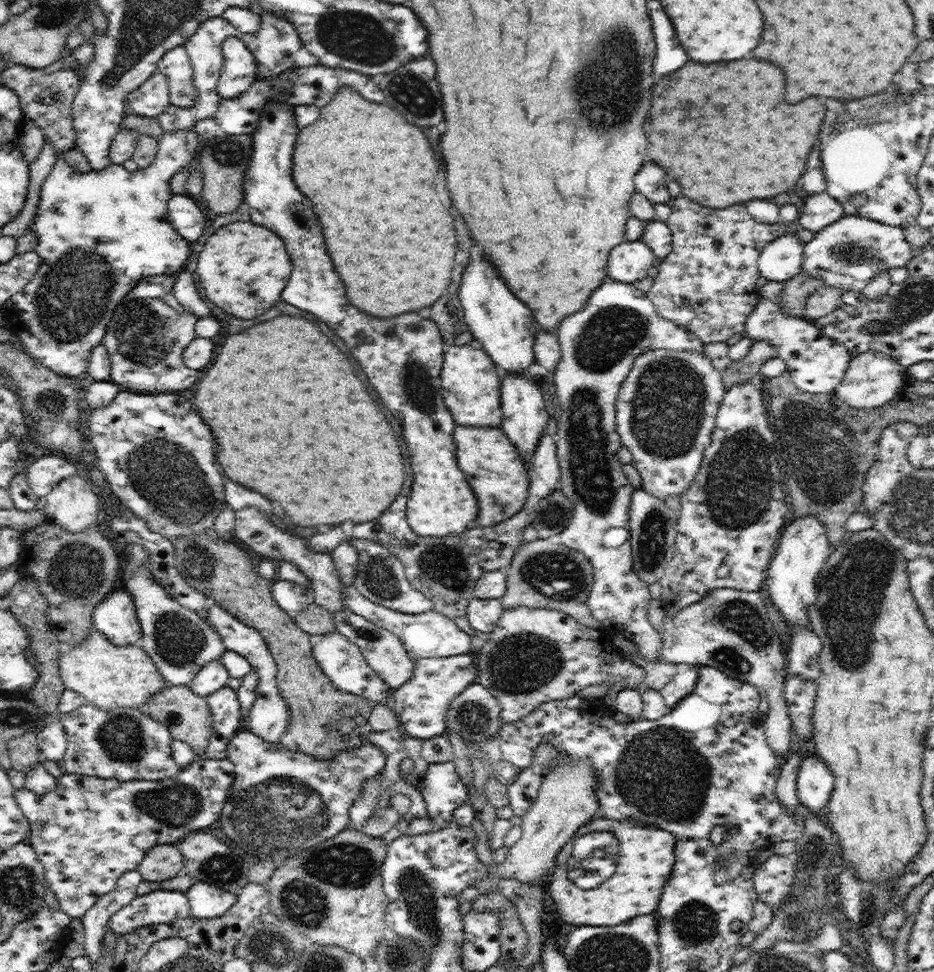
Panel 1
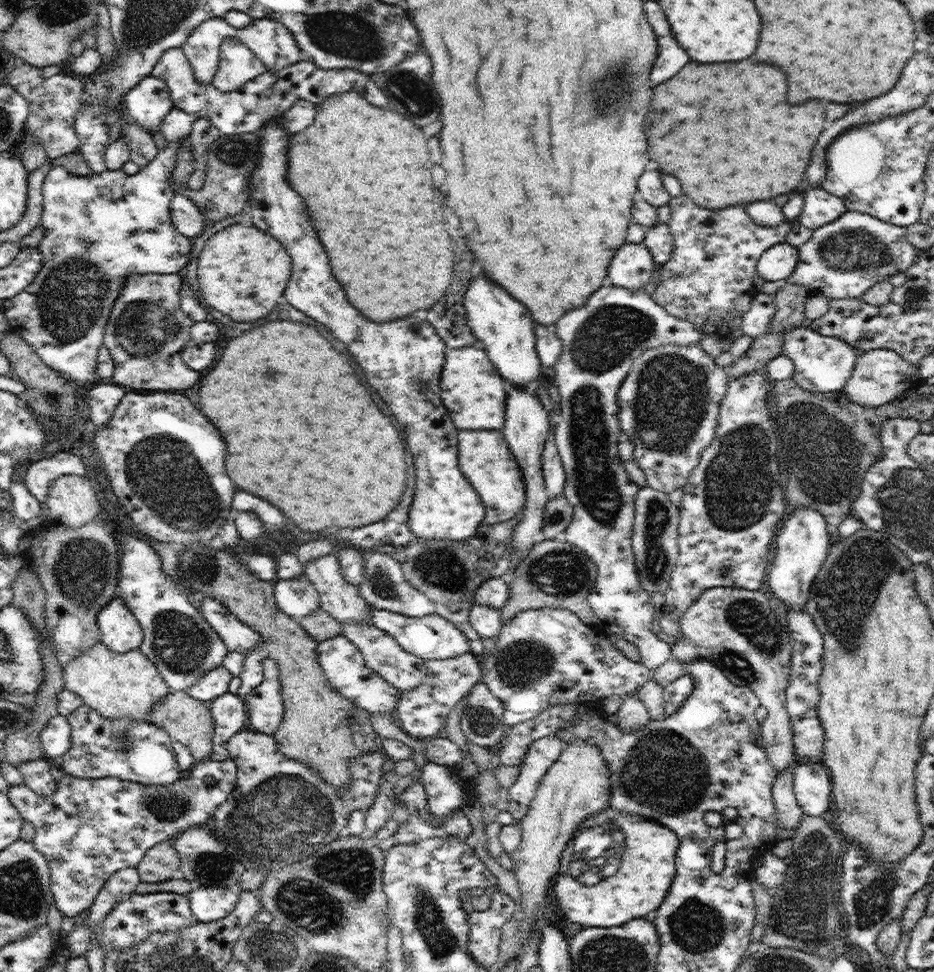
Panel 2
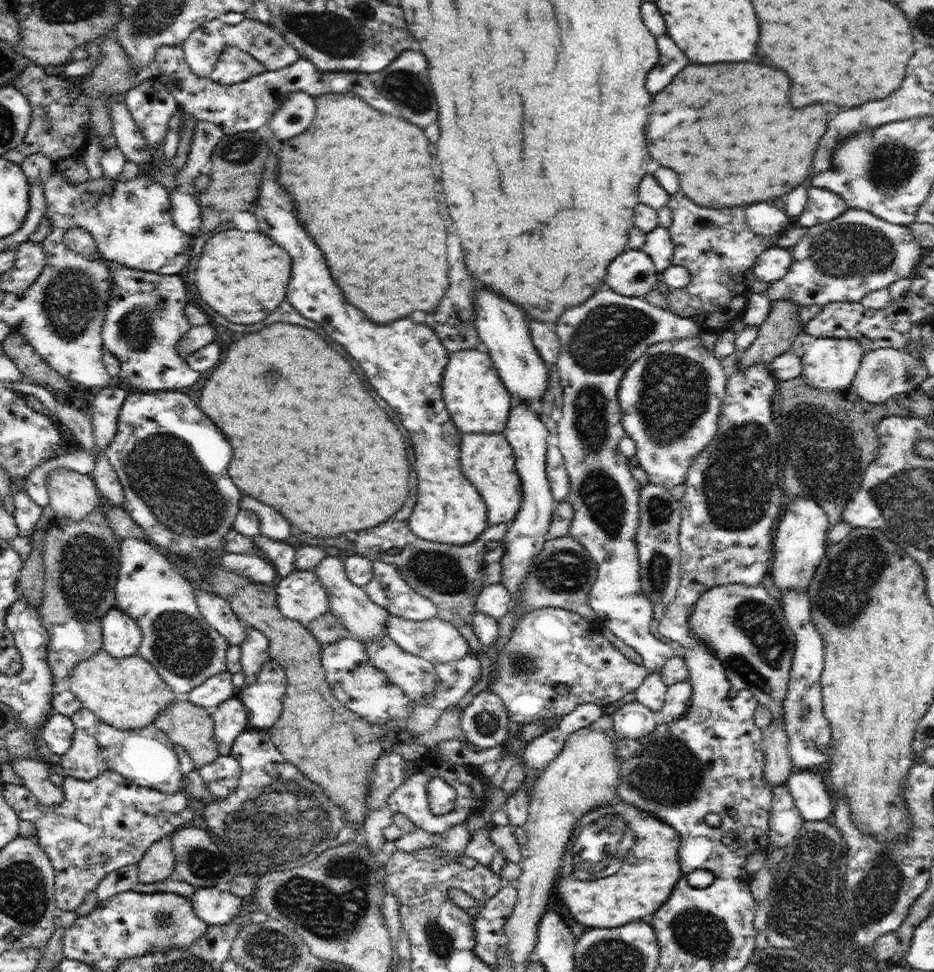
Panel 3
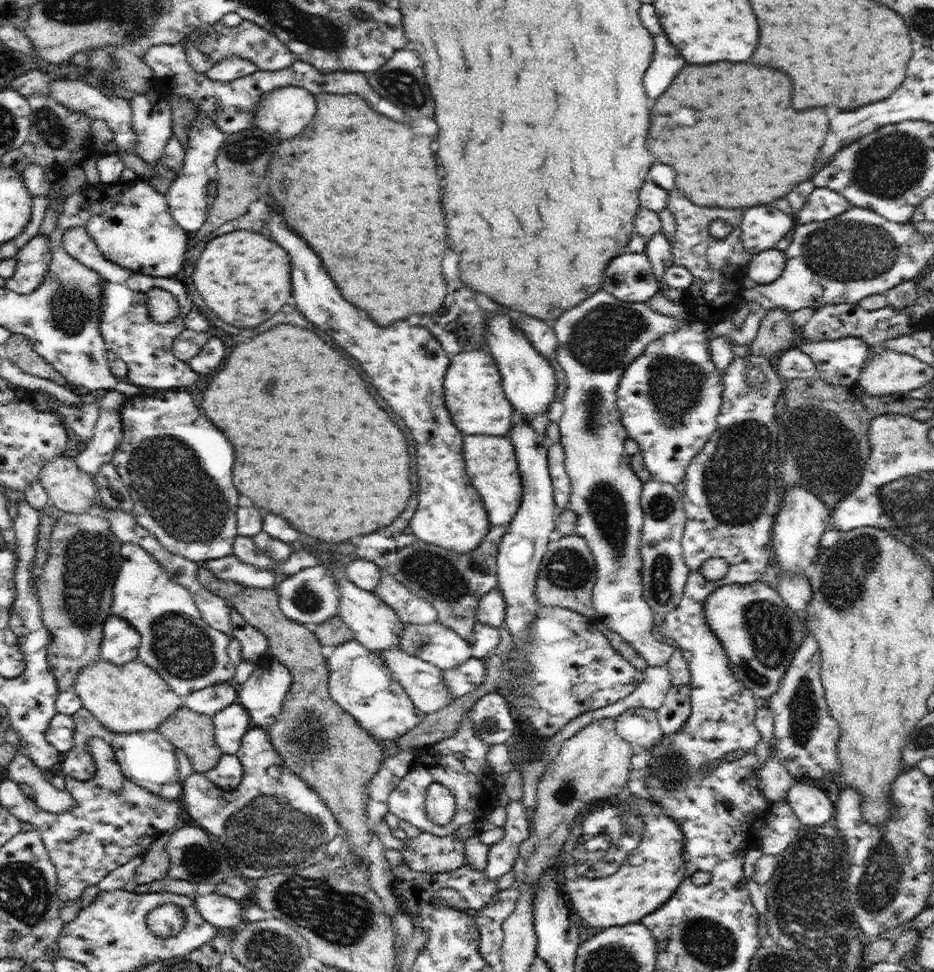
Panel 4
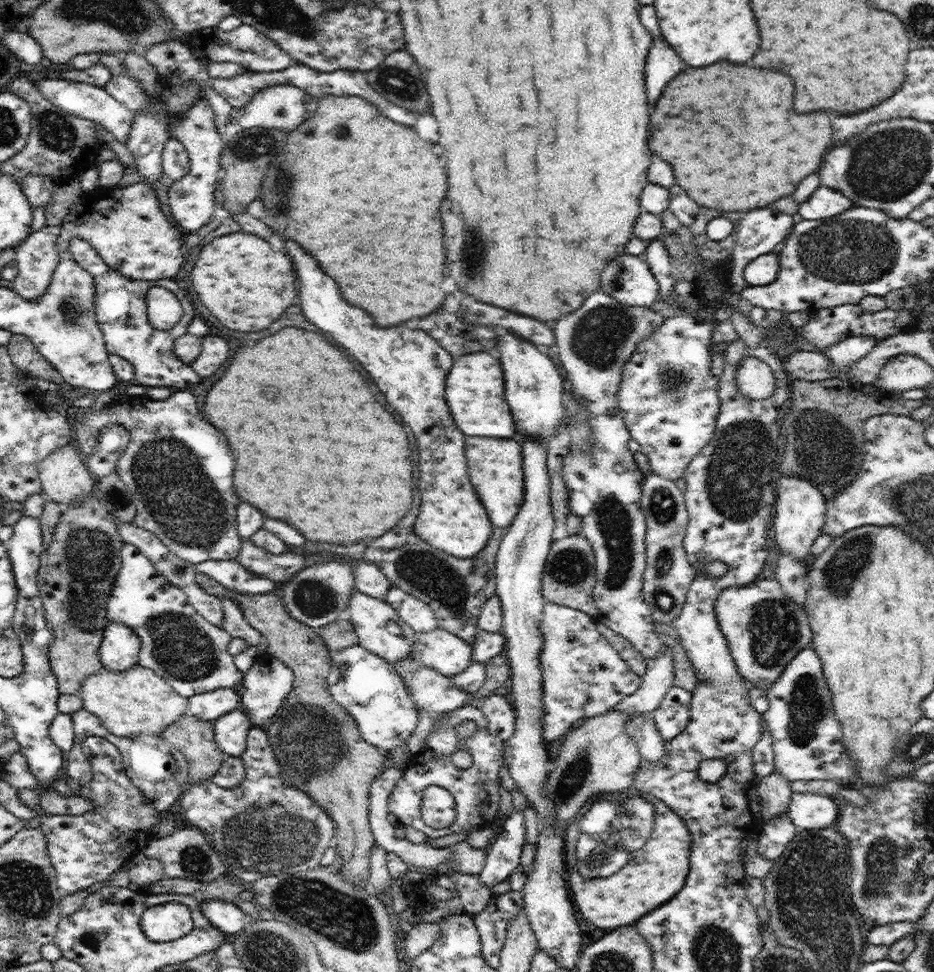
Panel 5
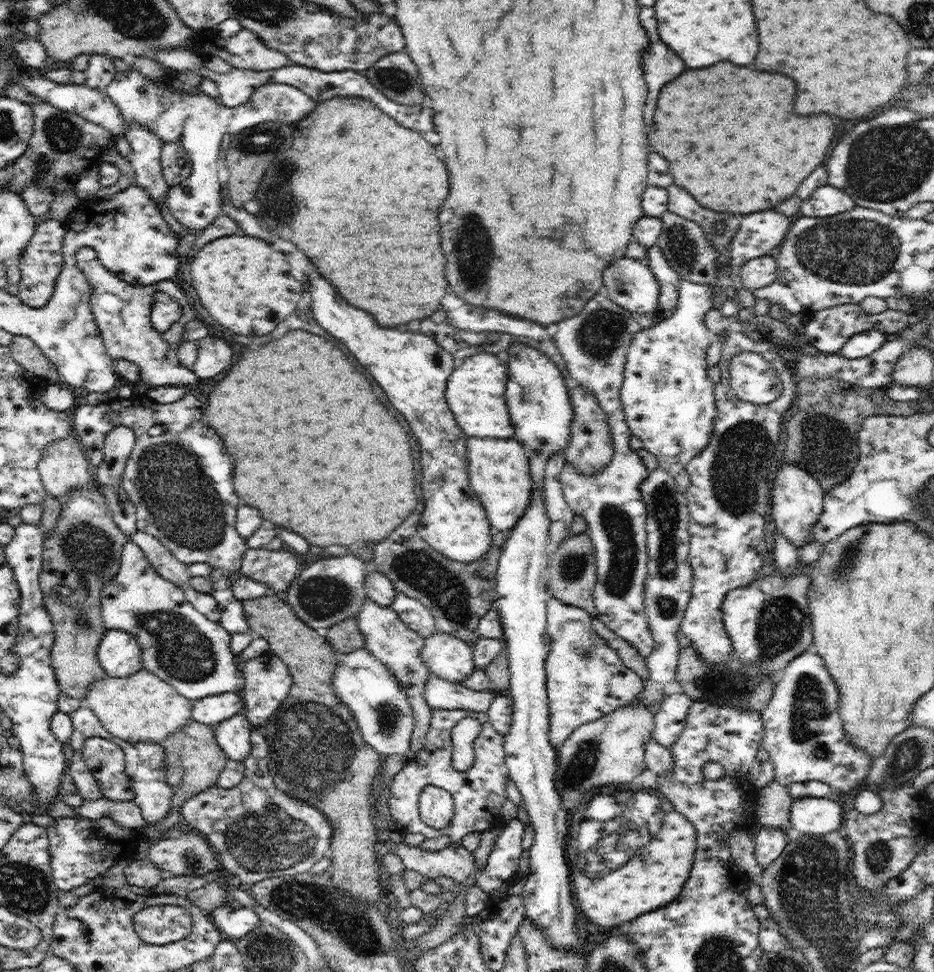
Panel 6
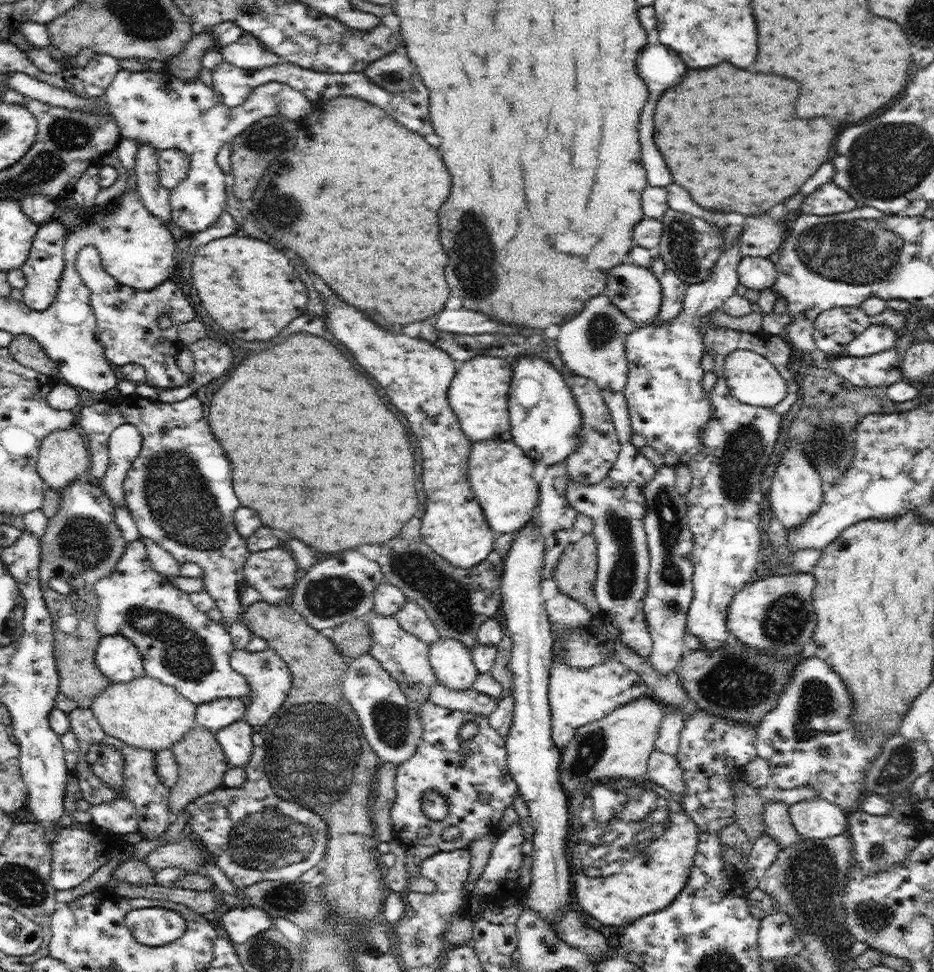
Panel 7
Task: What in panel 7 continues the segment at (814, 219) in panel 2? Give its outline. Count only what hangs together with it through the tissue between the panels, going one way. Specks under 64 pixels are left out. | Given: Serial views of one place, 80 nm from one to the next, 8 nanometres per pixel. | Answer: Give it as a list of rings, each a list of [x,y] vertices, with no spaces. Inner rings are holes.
[[[830,183],[824,184],[818,190],[814,190],[812,194],[808,194],[800,209],[805,214],[825,217],[826,215],[850,212],[856,208],[857,203],[846,190]]]

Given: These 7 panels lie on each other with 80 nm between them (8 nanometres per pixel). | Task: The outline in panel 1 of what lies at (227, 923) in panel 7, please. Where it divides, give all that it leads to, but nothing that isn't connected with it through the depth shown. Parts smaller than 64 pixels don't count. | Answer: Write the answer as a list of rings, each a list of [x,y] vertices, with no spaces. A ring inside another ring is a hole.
[[[195,881],[185,893],[189,900],[191,916],[196,918],[216,918],[237,901],[236,894],[200,881]]]

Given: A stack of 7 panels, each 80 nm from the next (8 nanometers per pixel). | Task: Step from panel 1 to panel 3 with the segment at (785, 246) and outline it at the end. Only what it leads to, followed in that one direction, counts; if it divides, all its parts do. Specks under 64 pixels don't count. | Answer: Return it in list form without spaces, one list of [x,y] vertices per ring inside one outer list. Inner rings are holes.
[[[769,246],[756,258],[752,270],[757,280],[764,282],[779,281],[788,272],[792,259],[790,249]]]

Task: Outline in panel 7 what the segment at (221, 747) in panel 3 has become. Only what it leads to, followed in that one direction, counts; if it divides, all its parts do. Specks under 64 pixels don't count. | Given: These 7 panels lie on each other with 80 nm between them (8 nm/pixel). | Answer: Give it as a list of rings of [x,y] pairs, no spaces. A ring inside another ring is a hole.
[[[242,718],[215,734],[229,764],[245,767],[250,762],[253,753],[252,735],[256,730]]]

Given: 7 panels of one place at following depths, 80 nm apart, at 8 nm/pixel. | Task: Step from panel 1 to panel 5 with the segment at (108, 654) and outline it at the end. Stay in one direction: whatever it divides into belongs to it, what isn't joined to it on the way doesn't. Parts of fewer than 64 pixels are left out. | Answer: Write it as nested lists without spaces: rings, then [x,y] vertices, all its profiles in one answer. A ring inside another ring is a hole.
[[[140,664],[120,673],[102,666],[102,671],[82,681],[78,694],[83,700],[83,708],[94,714],[108,731],[119,737],[142,732],[161,736],[166,727],[188,712],[189,700],[174,692],[174,688],[164,678]]]

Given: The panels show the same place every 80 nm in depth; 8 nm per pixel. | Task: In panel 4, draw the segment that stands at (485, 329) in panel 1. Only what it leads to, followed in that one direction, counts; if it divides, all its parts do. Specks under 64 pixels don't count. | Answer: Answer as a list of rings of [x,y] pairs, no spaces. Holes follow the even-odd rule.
[[[494,312],[486,325],[486,342],[495,358],[506,398],[512,403],[515,416],[524,416],[530,422],[536,416],[548,411],[556,394],[556,374],[546,357],[534,348],[523,330],[516,328],[504,312]]]

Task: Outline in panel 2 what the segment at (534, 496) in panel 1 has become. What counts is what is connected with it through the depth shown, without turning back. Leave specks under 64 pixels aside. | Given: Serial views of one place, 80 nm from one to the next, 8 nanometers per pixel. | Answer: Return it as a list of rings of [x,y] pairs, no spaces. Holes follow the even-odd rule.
[[[546,441],[544,446],[544,452],[541,455],[545,491],[549,494],[549,498],[560,496],[564,492],[567,481],[562,459],[554,441]]]

